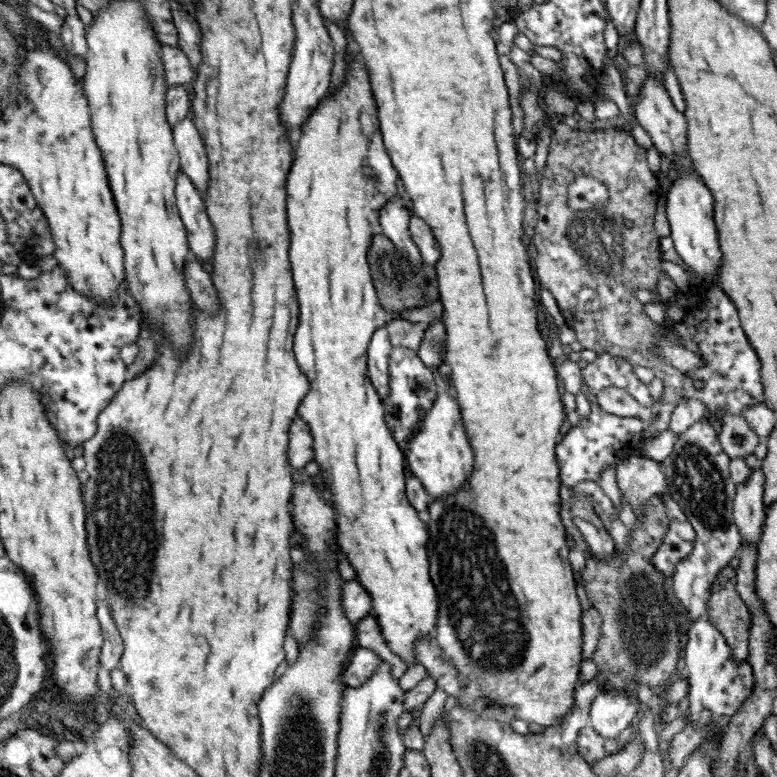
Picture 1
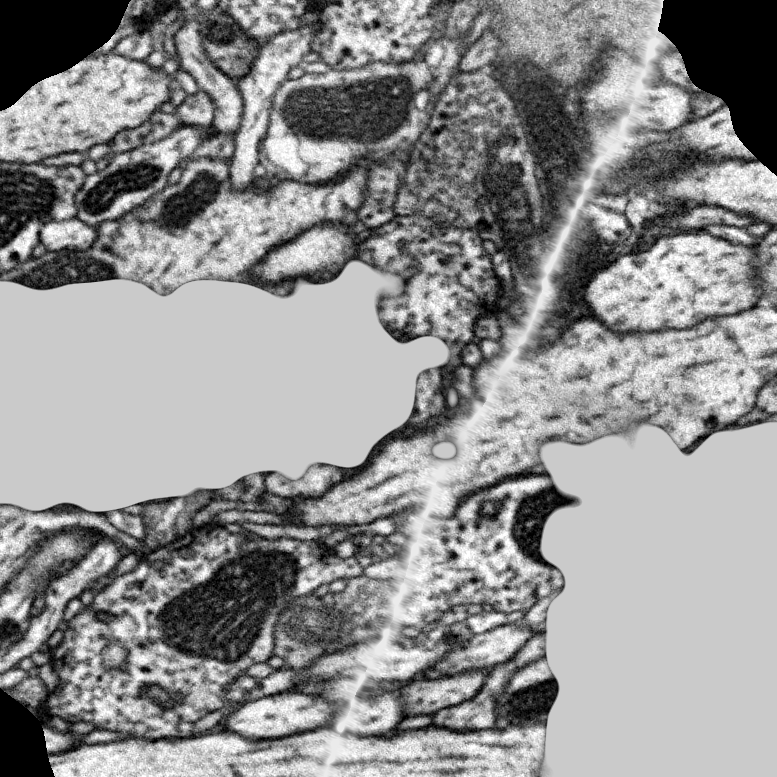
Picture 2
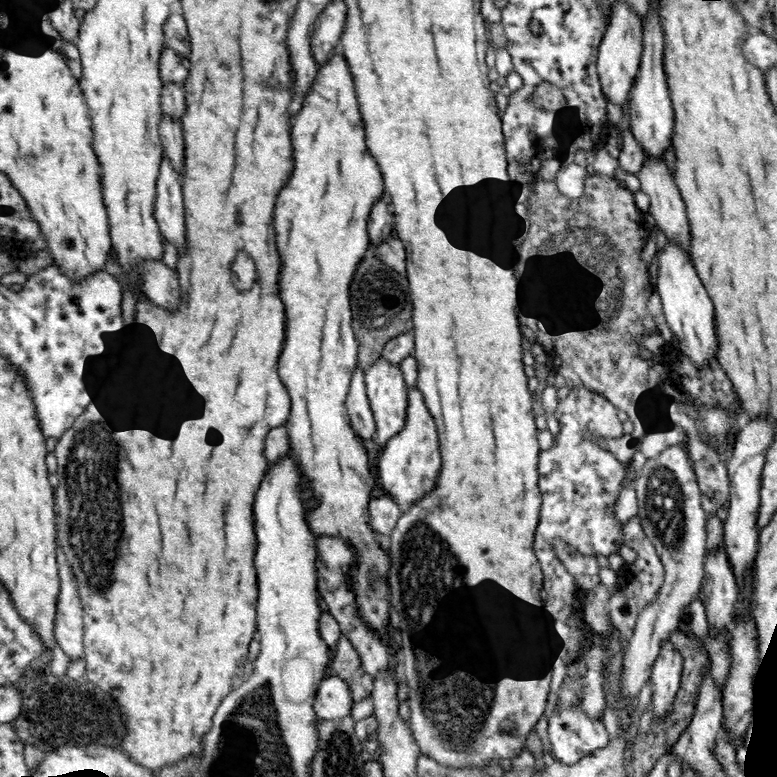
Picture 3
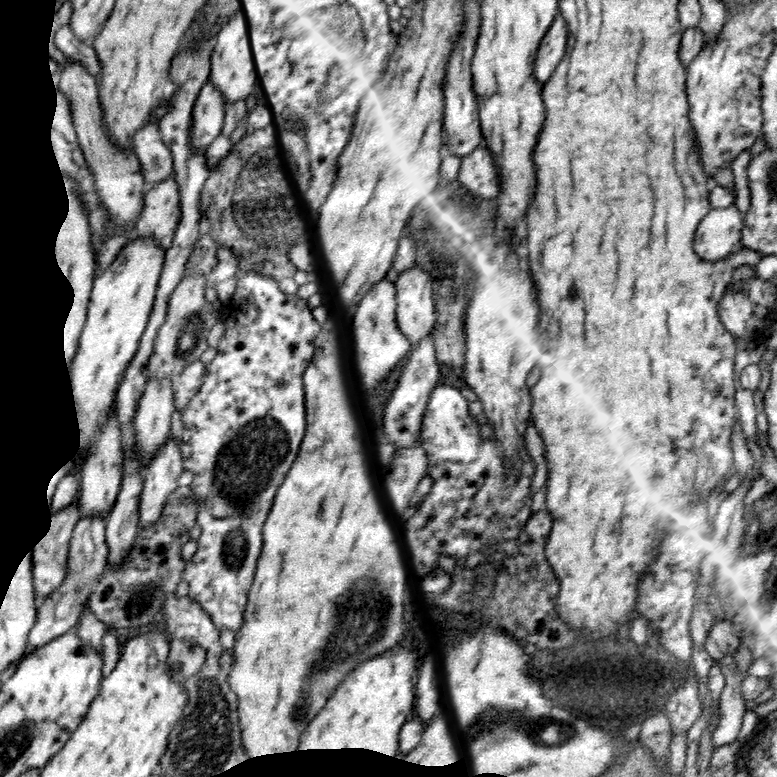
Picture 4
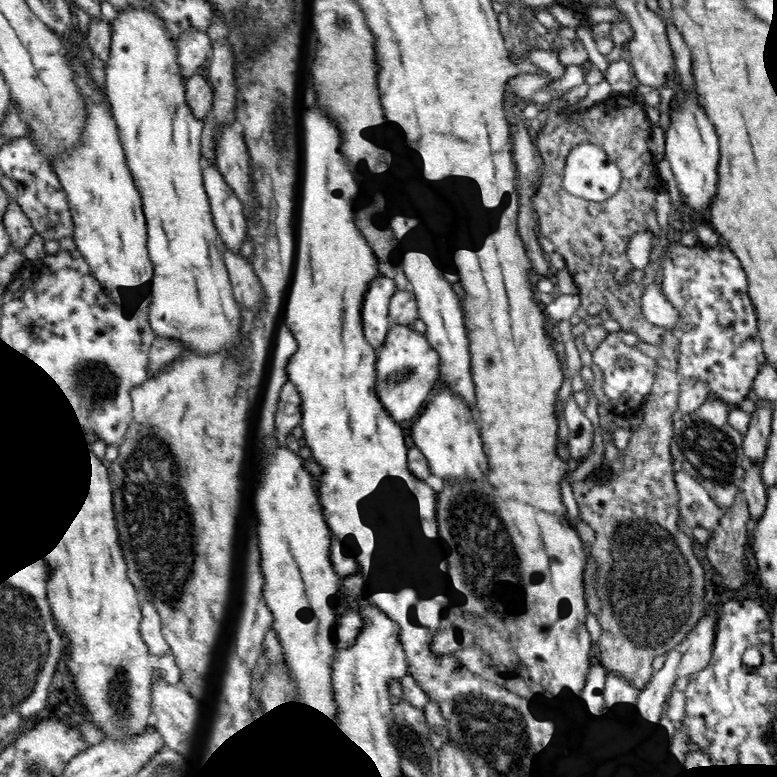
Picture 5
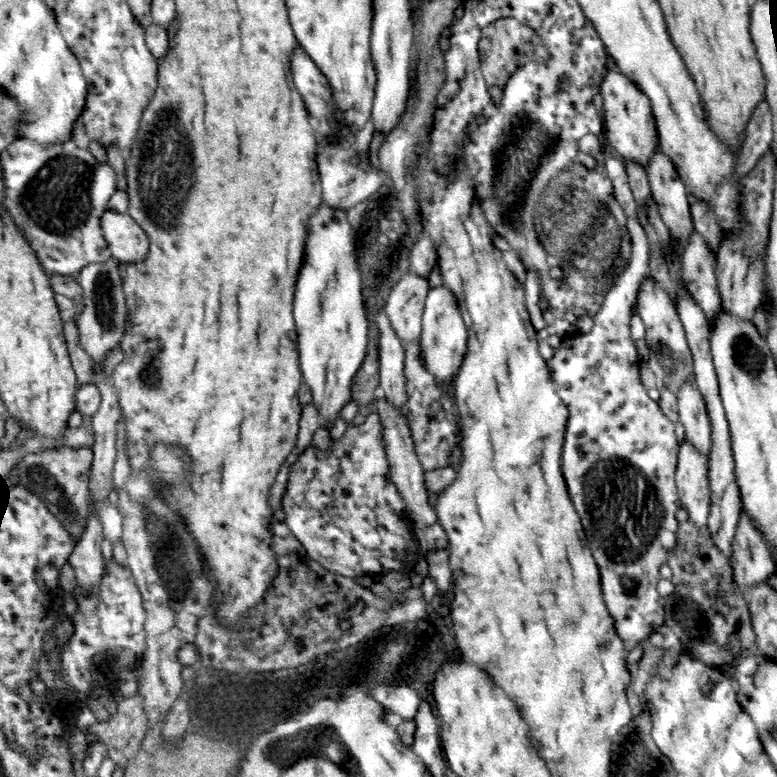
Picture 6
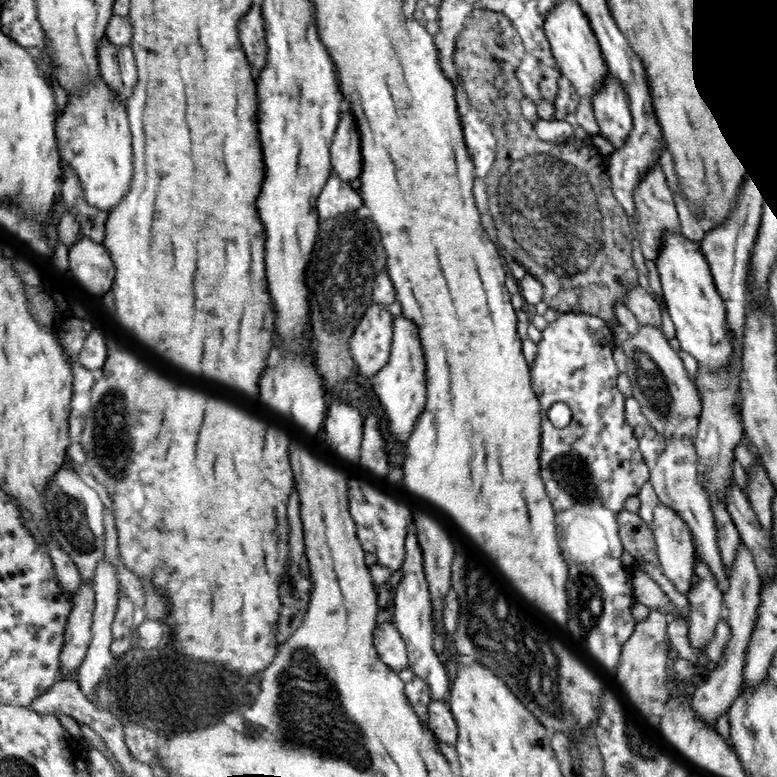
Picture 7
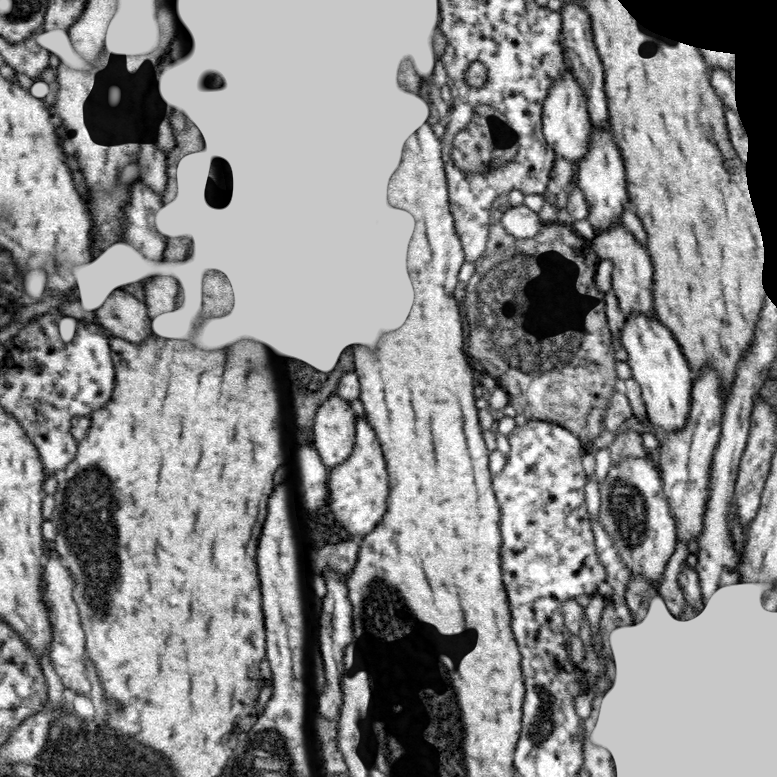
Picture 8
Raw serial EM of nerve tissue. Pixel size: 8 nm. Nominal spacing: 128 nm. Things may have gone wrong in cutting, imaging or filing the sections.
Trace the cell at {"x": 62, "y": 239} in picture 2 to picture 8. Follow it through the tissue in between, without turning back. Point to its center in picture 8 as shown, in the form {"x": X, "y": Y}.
{"x": 127, "y": 318}

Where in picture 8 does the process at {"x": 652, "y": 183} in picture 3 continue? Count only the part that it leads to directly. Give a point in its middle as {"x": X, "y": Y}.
{"x": 632, "y": 272}

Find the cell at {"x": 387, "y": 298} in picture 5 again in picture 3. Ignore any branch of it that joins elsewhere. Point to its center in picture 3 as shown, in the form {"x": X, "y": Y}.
{"x": 359, "y": 406}

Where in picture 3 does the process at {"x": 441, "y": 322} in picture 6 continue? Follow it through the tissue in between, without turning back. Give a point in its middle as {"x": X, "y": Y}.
{"x": 409, "y": 467}

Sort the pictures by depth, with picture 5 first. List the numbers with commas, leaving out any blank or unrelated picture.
5, 1, 3, 8, 7, 4, 6, 2

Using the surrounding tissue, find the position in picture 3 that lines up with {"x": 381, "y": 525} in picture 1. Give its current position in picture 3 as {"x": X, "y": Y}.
{"x": 350, "y": 550}

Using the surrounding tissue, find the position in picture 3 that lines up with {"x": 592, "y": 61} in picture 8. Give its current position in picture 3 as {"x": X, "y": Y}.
{"x": 647, "y": 30}

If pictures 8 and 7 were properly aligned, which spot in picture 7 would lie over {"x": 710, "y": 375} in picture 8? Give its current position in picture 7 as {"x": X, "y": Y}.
{"x": 728, "y": 261}

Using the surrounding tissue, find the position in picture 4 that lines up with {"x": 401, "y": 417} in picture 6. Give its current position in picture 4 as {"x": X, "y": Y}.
{"x": 420, "y": 394}

